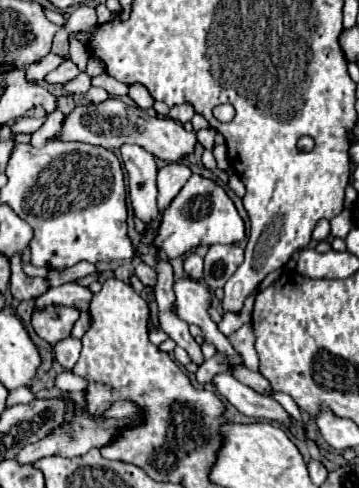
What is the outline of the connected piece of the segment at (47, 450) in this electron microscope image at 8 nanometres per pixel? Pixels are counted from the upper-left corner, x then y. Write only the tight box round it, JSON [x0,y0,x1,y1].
[16,401,140,465]

